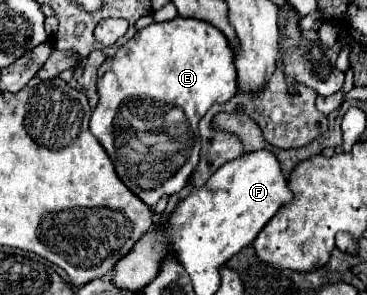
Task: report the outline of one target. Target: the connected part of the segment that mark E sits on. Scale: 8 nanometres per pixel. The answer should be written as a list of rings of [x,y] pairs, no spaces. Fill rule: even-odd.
[[[183,17],[151,23],[99,67],[99,103],[93,109],[89,127],[111,157],[121,181],[149,207],[155,207],[163,195],[179,193],[185,187],[191,171],[199,163],[201,137],[197,123],[215,103],[227,103],[235,95],[235,89],[237,69],[233,71],[233,51],[217,27]],[[133,117],[139,121],[135,127],[131,125]]]

